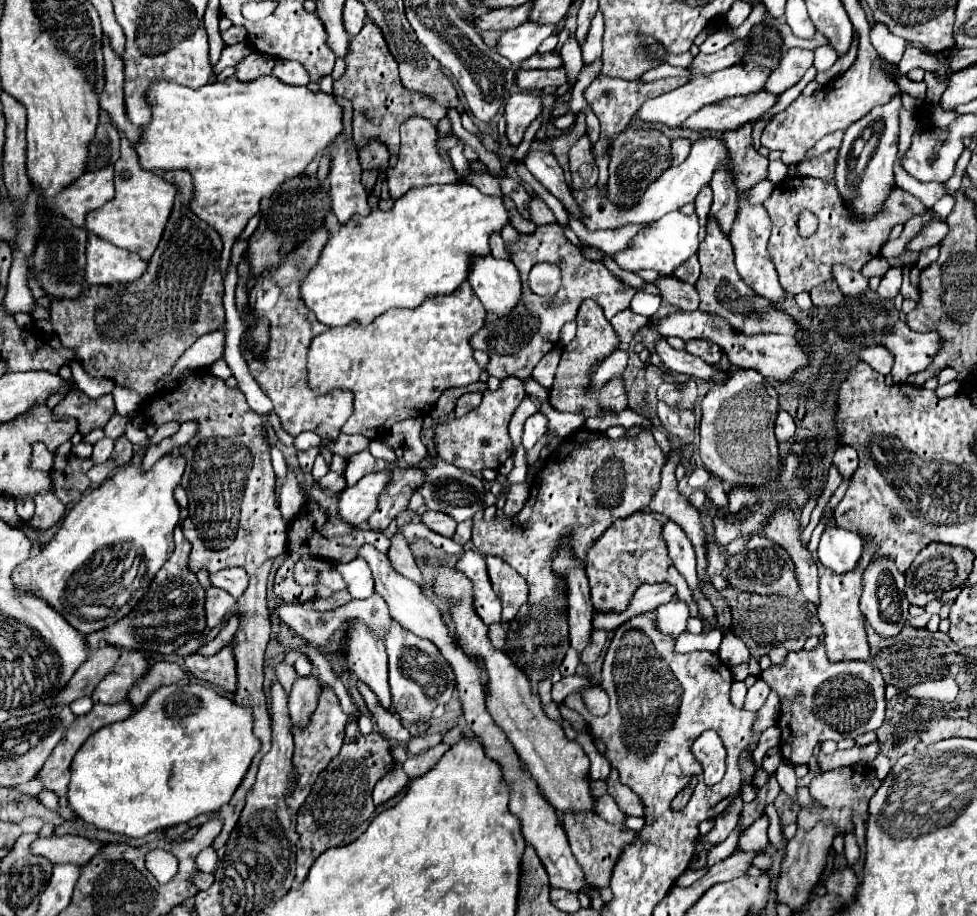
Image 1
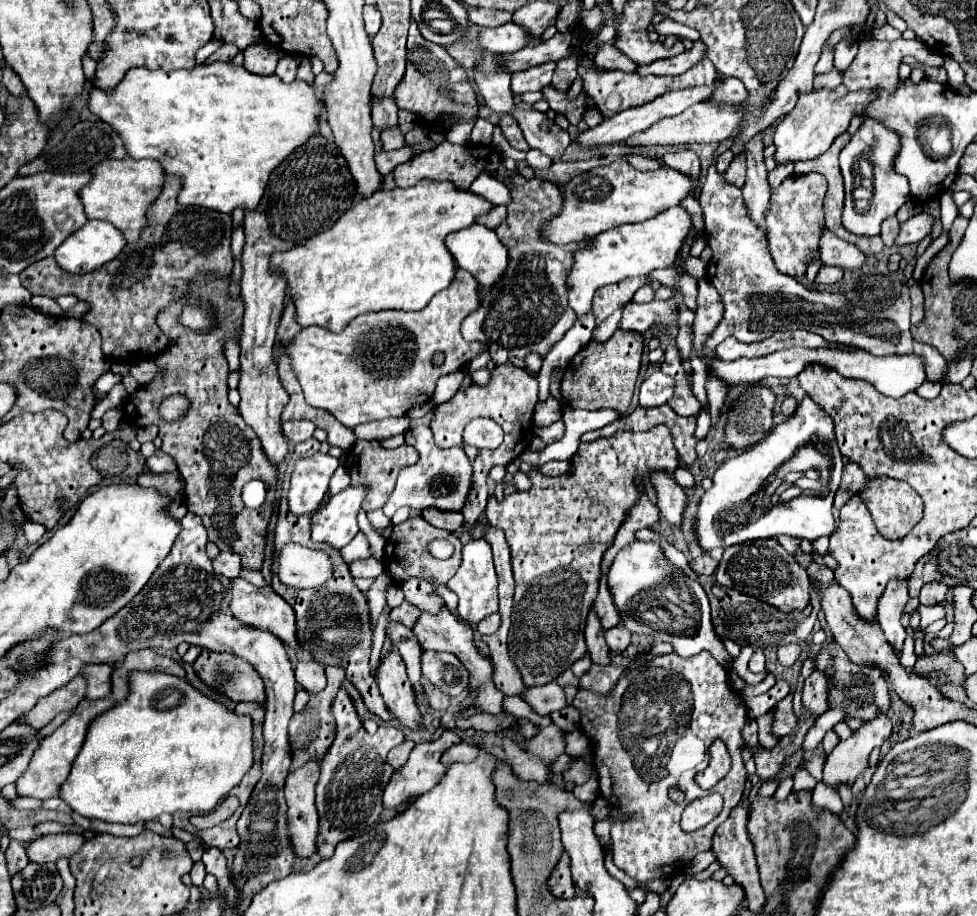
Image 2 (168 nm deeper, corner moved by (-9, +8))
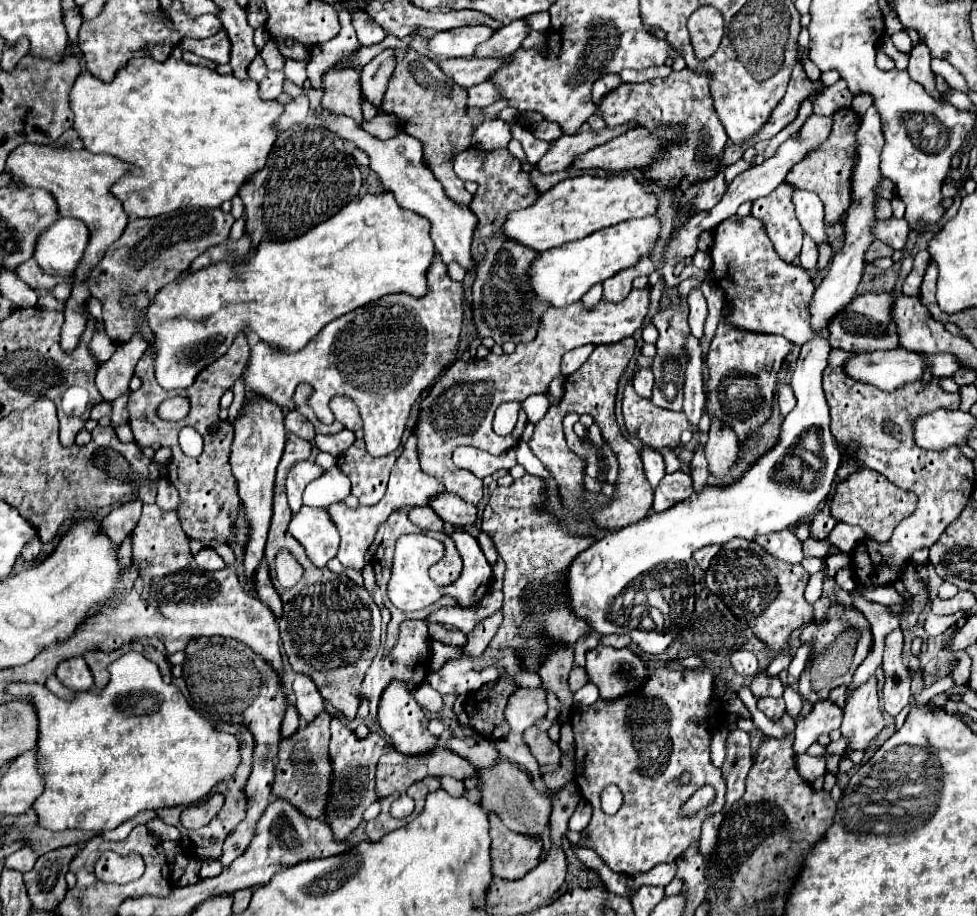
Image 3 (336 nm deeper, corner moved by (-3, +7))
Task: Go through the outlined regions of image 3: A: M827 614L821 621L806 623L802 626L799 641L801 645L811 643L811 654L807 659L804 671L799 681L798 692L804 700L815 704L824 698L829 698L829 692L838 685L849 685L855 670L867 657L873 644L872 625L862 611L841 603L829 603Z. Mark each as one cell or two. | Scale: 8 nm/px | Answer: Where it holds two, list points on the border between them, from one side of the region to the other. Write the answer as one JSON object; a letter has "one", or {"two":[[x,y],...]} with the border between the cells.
{"A":"one"}

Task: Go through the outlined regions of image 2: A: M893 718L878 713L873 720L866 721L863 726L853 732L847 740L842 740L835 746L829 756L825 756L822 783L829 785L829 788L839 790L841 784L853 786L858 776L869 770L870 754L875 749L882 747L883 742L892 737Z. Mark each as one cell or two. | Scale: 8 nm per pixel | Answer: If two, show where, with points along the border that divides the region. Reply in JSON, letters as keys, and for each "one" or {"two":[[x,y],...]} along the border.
{"A":"one"}

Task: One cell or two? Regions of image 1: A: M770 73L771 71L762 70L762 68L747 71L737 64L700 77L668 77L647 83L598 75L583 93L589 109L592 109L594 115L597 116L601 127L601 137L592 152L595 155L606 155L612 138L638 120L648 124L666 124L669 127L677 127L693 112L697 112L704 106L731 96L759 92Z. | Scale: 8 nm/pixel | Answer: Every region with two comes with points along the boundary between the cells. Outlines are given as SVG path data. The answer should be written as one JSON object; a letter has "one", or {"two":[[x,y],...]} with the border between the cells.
{"A":{"two":[[692,78],[686,84],[648,99],[630,118],[633,122]]}}

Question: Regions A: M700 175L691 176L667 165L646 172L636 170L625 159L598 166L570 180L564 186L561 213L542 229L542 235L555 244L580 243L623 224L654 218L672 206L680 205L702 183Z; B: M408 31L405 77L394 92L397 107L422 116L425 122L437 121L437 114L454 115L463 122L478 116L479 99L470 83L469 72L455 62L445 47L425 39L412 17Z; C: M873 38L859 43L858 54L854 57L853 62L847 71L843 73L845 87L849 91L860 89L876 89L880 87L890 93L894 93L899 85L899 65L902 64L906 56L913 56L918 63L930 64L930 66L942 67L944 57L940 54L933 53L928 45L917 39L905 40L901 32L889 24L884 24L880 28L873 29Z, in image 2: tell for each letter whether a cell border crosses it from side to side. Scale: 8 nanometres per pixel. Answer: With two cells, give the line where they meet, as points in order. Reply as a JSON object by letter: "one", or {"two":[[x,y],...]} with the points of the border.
{"A":"one","B":"one","C":{"two":[[901,37],[892,40],[873,38]]}}

